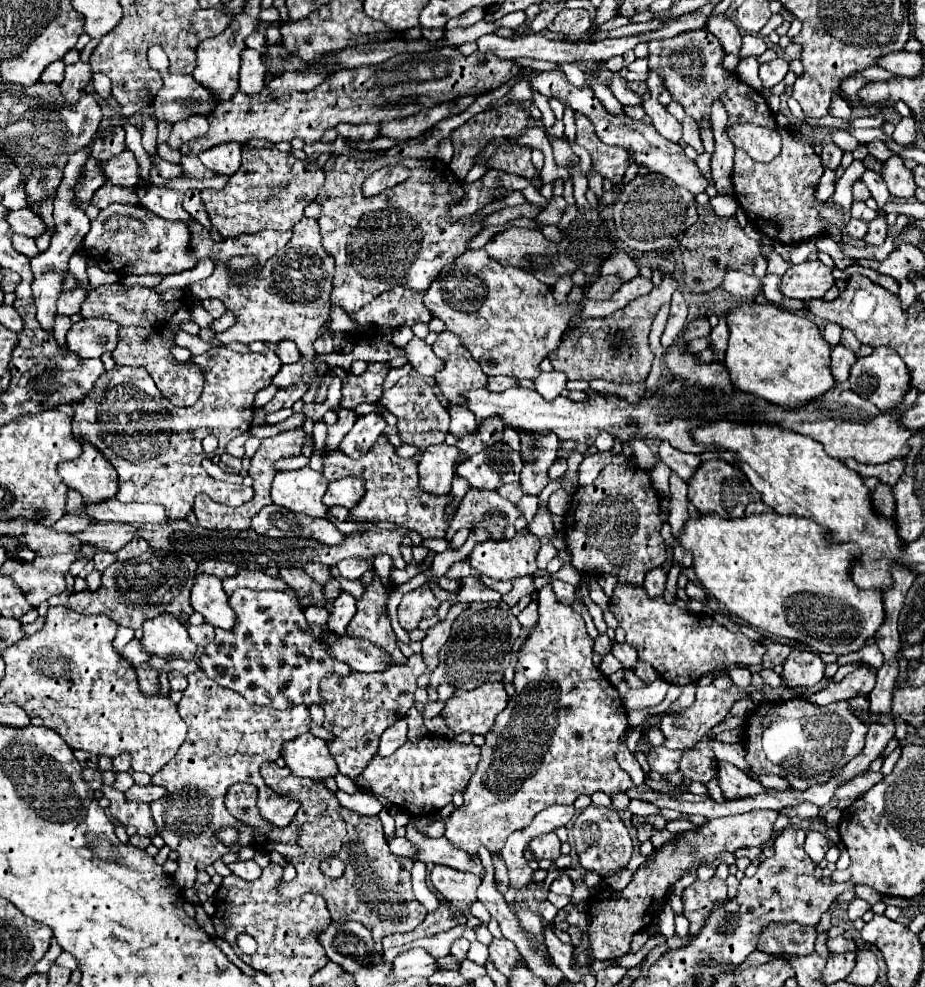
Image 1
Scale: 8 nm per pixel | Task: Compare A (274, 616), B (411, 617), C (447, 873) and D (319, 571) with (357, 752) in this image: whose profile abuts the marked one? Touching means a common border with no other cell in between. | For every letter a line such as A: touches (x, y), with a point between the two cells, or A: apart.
A: touches (325, 678)
B: apart
C: apart
D: apart

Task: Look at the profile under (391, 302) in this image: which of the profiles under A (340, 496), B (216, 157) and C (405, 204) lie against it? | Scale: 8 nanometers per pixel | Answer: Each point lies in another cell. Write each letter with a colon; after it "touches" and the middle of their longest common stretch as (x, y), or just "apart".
A: apart
B: apart
C: touches (387, 290)

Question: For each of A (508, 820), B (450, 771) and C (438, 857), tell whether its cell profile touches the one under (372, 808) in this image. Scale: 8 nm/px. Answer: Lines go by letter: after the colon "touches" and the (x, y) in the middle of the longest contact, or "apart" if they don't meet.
A: apart
B: touches (370, 792)
C: apart

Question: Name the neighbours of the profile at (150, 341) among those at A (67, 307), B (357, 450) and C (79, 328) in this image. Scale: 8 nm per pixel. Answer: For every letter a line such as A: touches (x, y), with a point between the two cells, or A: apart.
A: touches (82, 303)
B: apart
C: touches (111, 321)

